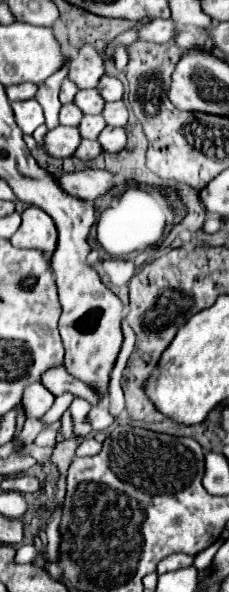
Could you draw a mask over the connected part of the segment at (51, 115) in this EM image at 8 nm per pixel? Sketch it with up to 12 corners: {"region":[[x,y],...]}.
{"region":[[68,66],[40,84],[36,100],[44,108],[46,128],[60,126],[58,90]]}

